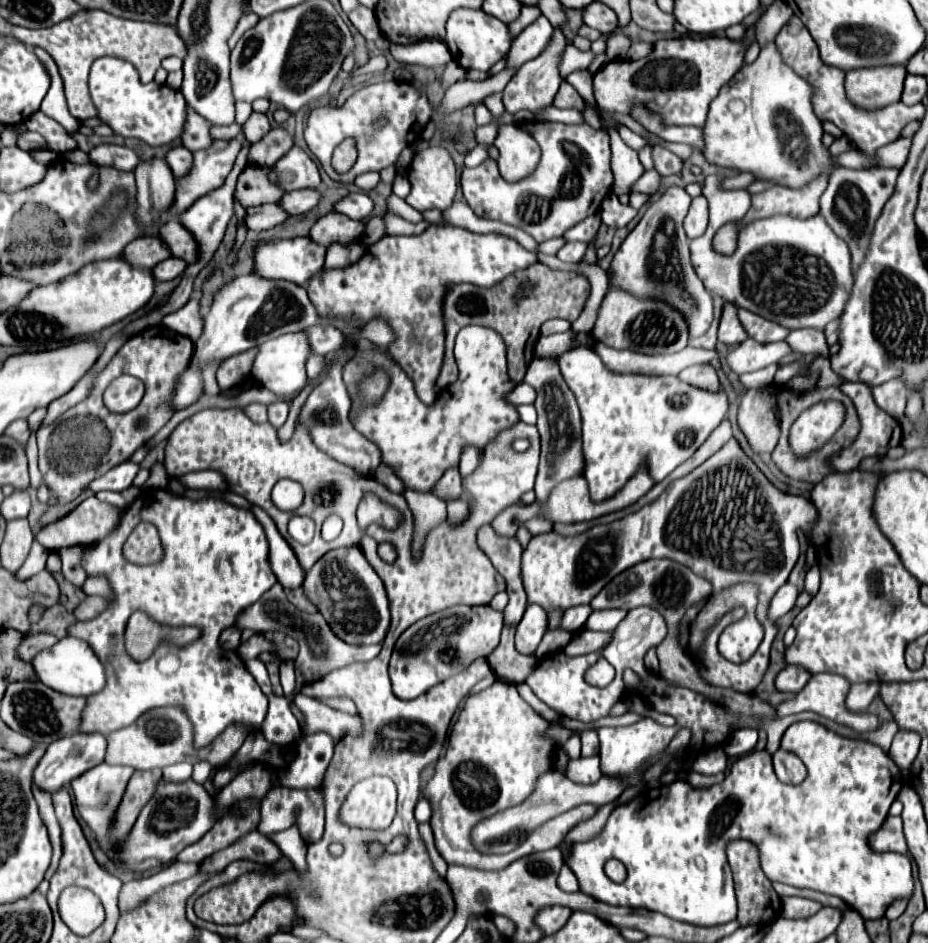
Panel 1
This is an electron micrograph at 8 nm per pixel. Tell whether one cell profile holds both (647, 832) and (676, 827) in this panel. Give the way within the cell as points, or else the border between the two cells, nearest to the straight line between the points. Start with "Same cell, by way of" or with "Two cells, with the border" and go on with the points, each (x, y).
Same cell, by way of (661, 829)

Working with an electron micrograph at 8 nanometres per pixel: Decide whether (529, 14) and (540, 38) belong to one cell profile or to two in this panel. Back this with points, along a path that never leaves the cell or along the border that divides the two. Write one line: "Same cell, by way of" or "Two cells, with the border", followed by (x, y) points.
Two cells, with the border (513, 37), (518, 36), (524, 28), (533, 24), (542, 15)

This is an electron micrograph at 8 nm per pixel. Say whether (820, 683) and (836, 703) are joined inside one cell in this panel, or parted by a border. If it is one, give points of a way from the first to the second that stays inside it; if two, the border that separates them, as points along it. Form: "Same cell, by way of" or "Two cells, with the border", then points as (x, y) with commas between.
Same cell, by way of (835, 689)

